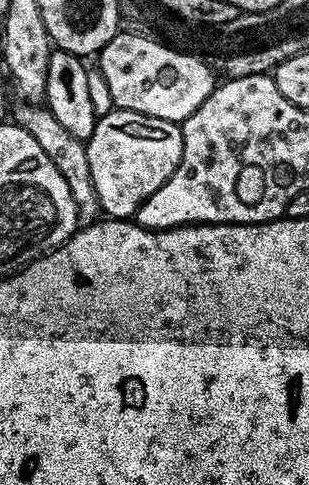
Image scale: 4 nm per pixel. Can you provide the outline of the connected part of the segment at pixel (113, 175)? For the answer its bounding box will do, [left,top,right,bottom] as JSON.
[85,108,184,219]

